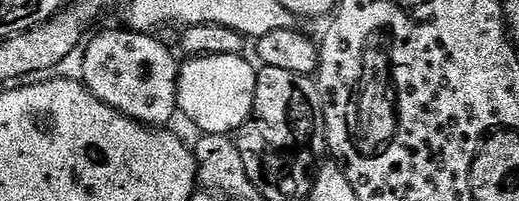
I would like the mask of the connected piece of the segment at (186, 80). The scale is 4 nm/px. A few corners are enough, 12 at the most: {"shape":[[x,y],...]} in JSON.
{"shape":[[195,55],[178,111],[202,135],[237,133],[254,111],[255,64]]}

